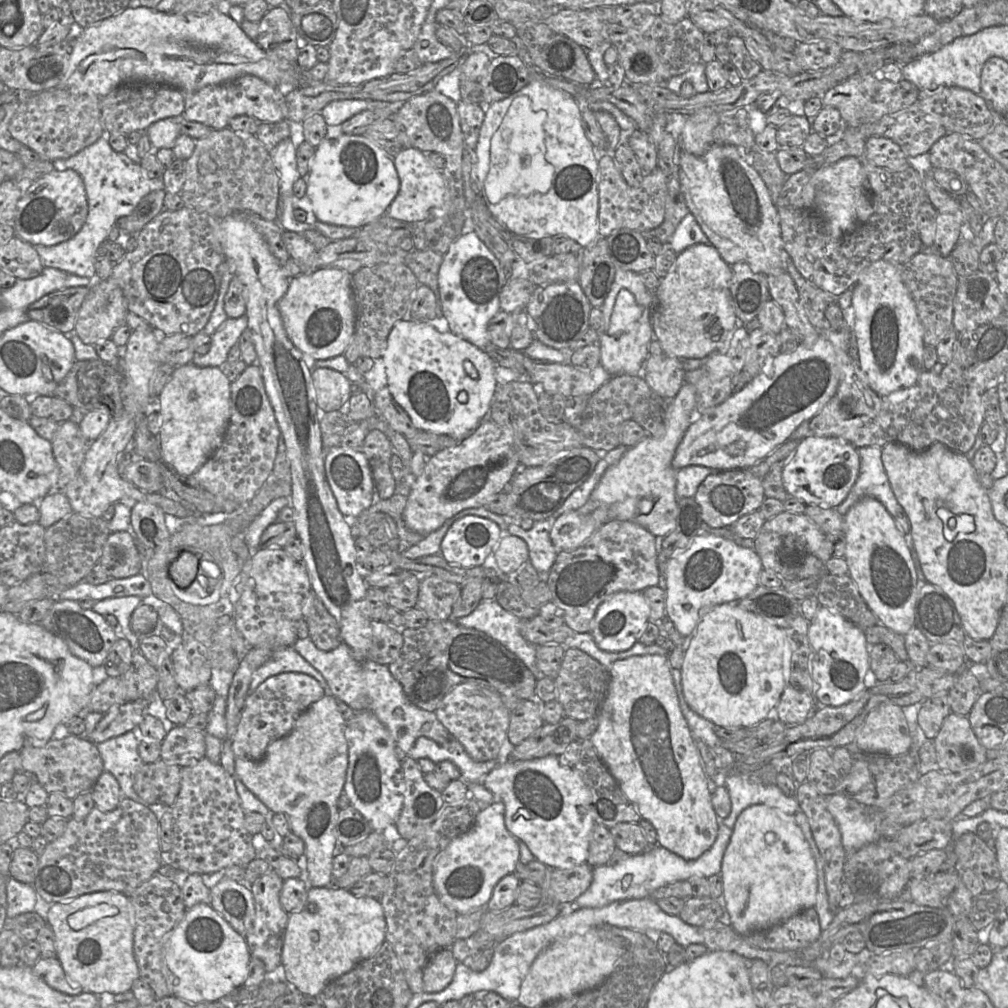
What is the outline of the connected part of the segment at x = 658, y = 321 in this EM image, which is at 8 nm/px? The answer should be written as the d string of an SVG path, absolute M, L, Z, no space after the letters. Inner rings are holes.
M710 243L693 244L686 248L672 264L667 275L660 280L654 295L654 308L652 310L652 328L663 353L681 360L701 359L715 351L724 349L726 343L738 326L731 295L732 271L720 256L717 249Z

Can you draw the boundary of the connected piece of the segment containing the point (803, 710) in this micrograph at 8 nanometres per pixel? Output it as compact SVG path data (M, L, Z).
M787 684L775 711L779 721L790 727L804 723L814 711L814 707L815 699L811 694Z

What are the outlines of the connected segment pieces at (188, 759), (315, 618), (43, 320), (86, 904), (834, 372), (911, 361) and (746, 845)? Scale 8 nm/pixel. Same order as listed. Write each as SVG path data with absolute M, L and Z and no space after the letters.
M169 725L161 743L160 759L180 767L196 764L206 756L205 734L206 730Z
M314 591L304 602L303 619L308 625L308 637L318 649L331 651L343 642L336 619Z
M77 286L51 292L32 303L27 315L51 330L70 332L75 328L79 309L89 291L89 286Z
M99 891L89 894L84 894L68 902L57 902L50 904L50 908L47 915L47 923L51 926L51 929L55 936L56 957L60 961L64 972L69 980L77 983L86 993L101 994L109 992L118 994L126 992L131 989L133 982L140 977L139 968L134 957L133 944L134 944L134 930L135 930L135 910L131 902L130 897L117 891Z
M844 326L839 330L820 330L812 346L800 344L794 352L771 358L743 389L695 417L676 449L672 467L675 470L690 465L715 471L750 469L767 458L835 395L849 345L850 332Z
M878 260L863 270L853 286L855 334L859 363L871 388L879 395L889 395L913 386L923 372L924 328L916 305L902 281L901 266Z
M763 804L751 805L739 814L720 875L724 910L741 935L768 930L816 903L817 869L808 842L791 816Z

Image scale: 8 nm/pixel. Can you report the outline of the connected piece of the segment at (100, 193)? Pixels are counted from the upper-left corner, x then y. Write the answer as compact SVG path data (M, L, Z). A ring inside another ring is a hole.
M107 134L77 154L60 161L56 170L76 171L84 184L88 200L88 213L81 229L70 239L53 246L37 245L35 249L43 267L56 268L80 277L95 277L95 252L107 239L112 225L121 217L128 217L139 202L155 189L163 189L162 179L150 179L140 160L128 151L115 152L107 141Z

